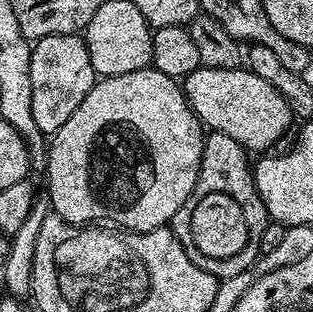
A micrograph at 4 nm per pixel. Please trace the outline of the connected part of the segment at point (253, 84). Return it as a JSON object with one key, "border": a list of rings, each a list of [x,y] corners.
{"border":[[[244,66],[235,69],[196,67],[183,81],[183,90],[197,118],[209,131],[227,133],[227,137],[235,137],[239,145],[253,153],[265,153],[276,148],[276,143],[295,123],[293,110],[287,101],[283,101],[279,89],[267,85],[263,77]]]}

